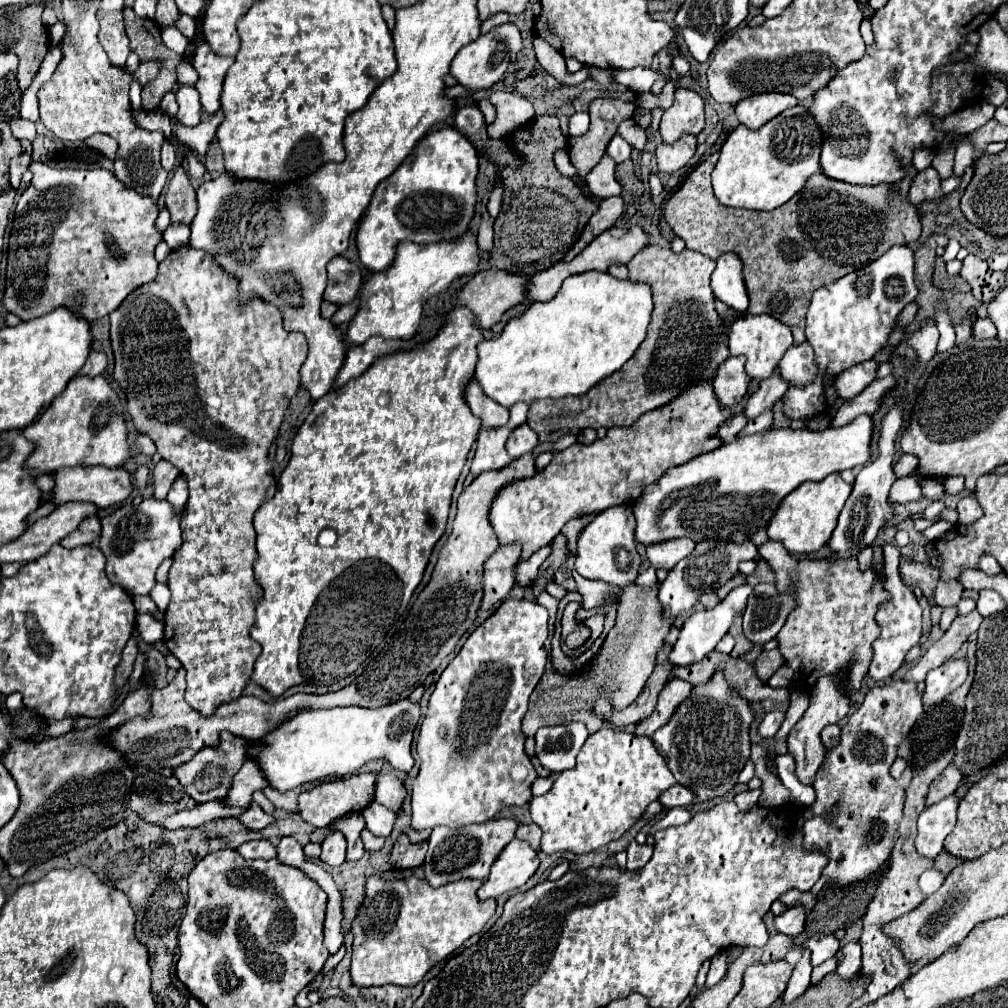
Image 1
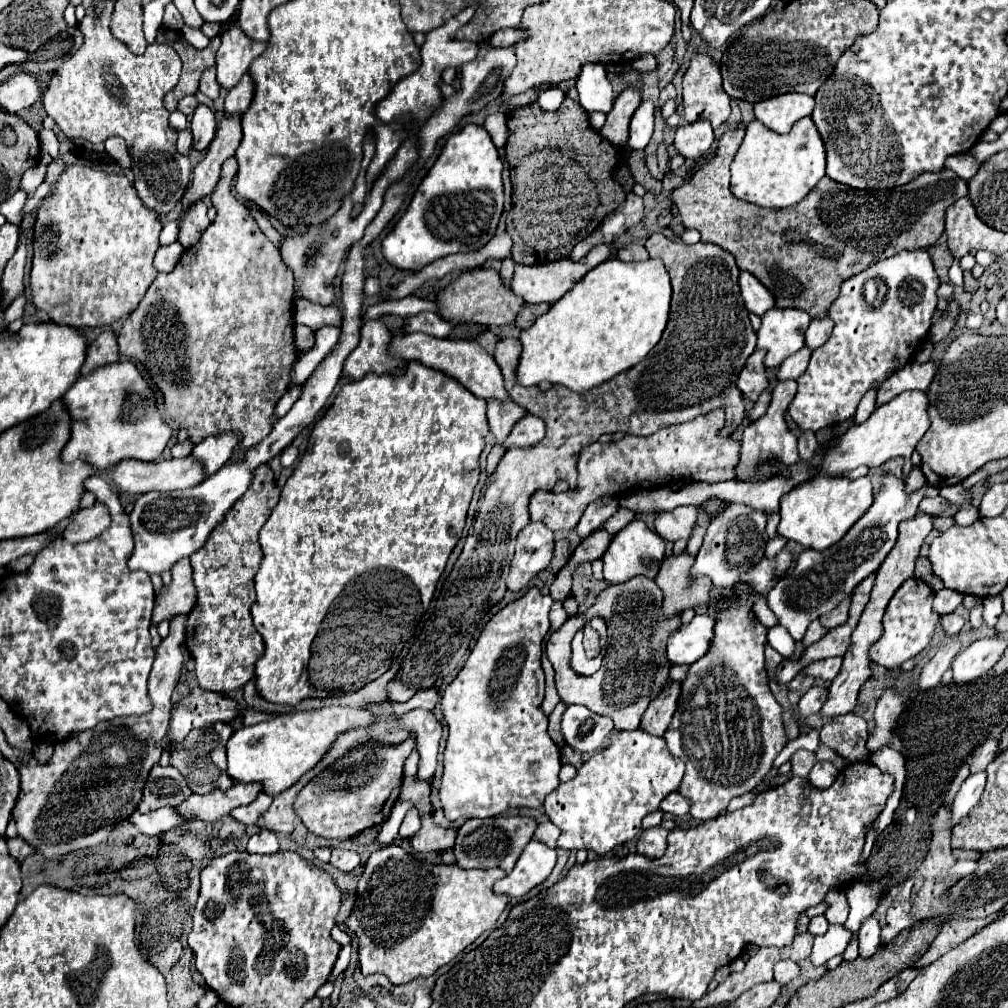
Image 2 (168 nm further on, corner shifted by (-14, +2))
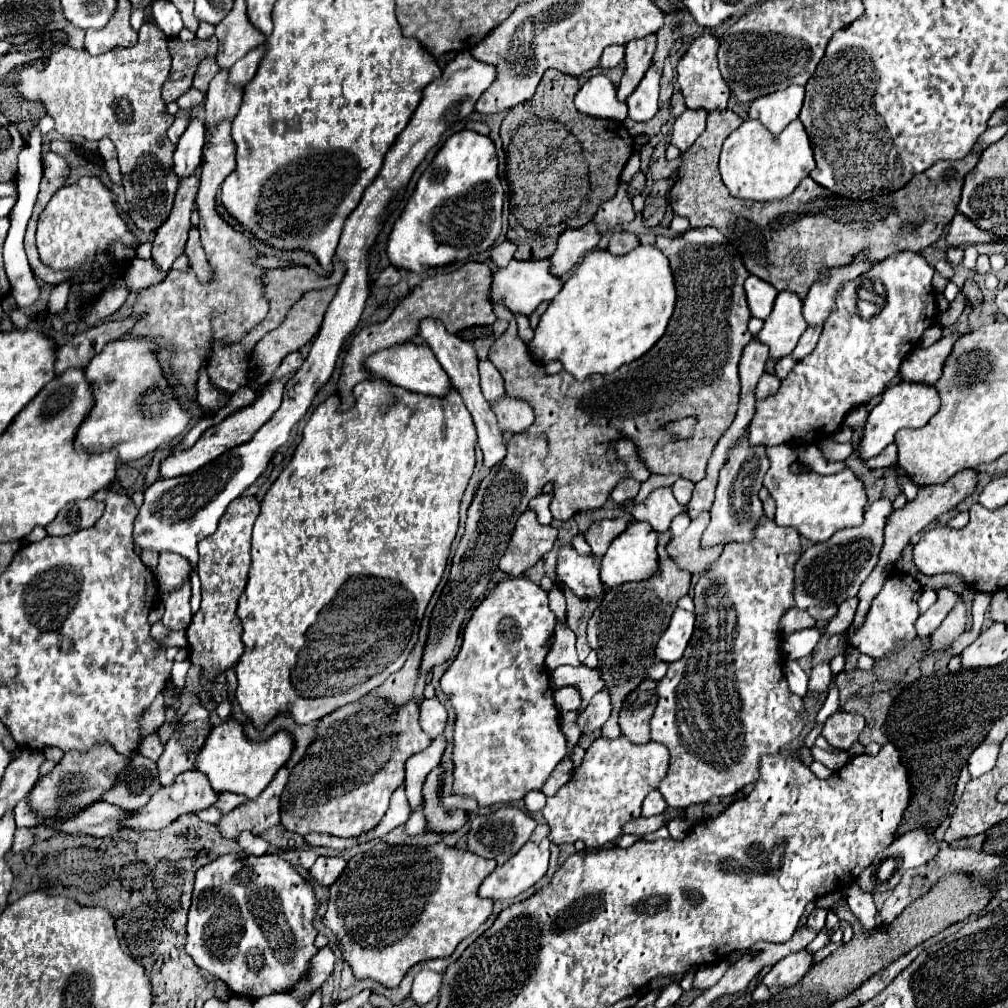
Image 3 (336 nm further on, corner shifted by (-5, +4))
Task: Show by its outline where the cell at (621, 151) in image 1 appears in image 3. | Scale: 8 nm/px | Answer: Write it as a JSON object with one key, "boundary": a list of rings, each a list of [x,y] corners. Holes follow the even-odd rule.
{"boundary":[[[651,66],[645,78],[639,82],[635,92],[627,98],[629,118],[635,122],[647,122],[657,114],[657,100],[659,100],[659,78],[661,74]]]}

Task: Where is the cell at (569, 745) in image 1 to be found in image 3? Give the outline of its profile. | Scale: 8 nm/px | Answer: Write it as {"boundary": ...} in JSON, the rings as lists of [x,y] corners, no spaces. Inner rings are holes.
{"boundary":[[[597,692],[589,706],[583,708],[577,716],[577,726],[581,734],[595,734],[601,730],[601,726],[607,722],[611,714],[611,702],[609,702],[609,692]]]}

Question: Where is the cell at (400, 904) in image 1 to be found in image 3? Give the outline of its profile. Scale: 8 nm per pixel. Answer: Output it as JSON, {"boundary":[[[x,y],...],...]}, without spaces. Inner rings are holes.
{"boundary":[[[377,842],[371,850],[367,850],[365,854],[357,854],[353,856],[349,862],[347,862],[347,868],[343,870],[343,874],[337,878],[337,882],[331,886],[331,892],[329,892],[329,908],[327,908],[327,914],[323,918],[323,924],[327,928],[333,930],[333,934],[337,936],[337,946],[345,958],[345,962],[353,968],[353,974],[355,978],[371,978],[379,984],[383,984],[385,988],[395,988],[401,978],[405,976],[405,972],[415,966],[417,962],[423,962],[423,960],[433,960],[433,958],[449,958],[453,954],[453,950],[457,948],[457,944],[467,938],[469,934],[473,934],[487,918],[489,914],[493,912],[493,900],[489,898],[481,898],[477,894],[481,882],[495,870],[495,860],[485,860],[473,852],[467,852],[467,850],[455,850],[455,848],[447,848],[443,842],[435,844],[435,846],[427,846],[427,848],[409,848],[409,846],[391,846],[391,844],[385,844],[385,842]]]}

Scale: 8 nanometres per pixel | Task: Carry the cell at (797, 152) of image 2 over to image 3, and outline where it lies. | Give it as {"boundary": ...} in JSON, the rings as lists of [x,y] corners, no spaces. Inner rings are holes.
{"boundary":[[[745,120],[723,144],[719,172],[729,192],[743,200],[769,202],[787,198],[803,178],[815,168],[813,150],[807,132],[799,120],[793,120],[781,134],[771,134],[757,120]]]}

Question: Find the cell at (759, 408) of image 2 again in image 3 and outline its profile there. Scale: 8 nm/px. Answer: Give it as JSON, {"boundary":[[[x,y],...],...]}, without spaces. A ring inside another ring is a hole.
{"boundary":[[[763,374],[761,380],[759,380],[759,384],[757,384],[757,388],[755,388],[755,398],[763,400],[763,398],[775,394],[777,388],[779,388],[779,384],[781,382],[777,382],[777,378],[773,374]]]}

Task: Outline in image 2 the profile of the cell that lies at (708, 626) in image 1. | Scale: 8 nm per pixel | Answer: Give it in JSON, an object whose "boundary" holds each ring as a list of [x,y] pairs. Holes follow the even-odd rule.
{"boundary":[[[696,614],[692,622],[682,624],[668,638],[668,660],[672,664],[694,664],[706,654],[714,636],[714,618],[708,614]]]}

